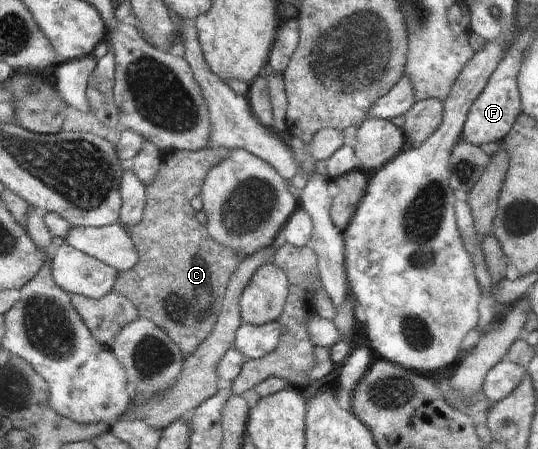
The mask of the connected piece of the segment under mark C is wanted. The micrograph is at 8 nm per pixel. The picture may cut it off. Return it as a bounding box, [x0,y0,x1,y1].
[113,148,239,356]

